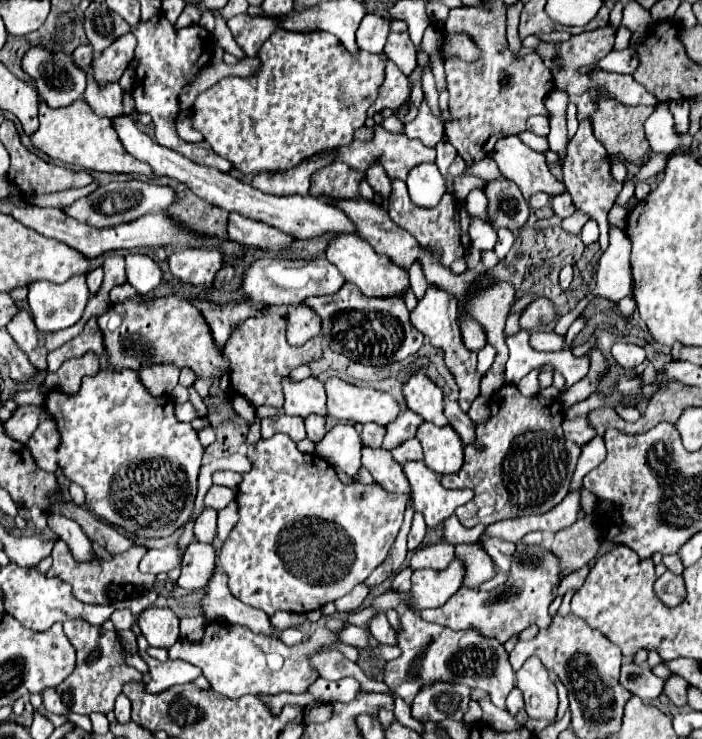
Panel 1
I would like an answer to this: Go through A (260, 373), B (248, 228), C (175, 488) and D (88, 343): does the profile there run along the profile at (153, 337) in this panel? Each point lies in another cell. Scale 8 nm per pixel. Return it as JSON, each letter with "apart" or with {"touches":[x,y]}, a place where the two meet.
{"A":{"touches":[226,359]},"B":"apart","C":{"touches":[124,368]},"D":{"touches":[102,335]}}

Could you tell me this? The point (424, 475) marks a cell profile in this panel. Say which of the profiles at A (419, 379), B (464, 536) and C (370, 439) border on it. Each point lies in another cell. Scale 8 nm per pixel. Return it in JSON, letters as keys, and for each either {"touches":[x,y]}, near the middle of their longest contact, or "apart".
{"A":"apart","B":{"touches":[445,519]},"C":"apart"}

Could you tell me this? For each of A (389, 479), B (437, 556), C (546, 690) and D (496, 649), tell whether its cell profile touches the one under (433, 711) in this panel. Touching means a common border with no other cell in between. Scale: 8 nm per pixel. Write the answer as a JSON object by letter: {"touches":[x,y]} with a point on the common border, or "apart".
{"A":"apart","B":"apart","C":"apart","D":{"touches":[435,683]}}

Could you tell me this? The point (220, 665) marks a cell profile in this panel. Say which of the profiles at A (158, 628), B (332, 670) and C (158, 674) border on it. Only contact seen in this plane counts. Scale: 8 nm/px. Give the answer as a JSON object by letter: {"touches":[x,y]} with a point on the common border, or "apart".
{"A":{"touches":[173,643]},"B":{"touches":[312,654]},"C":{"touches":[188,662]}}

